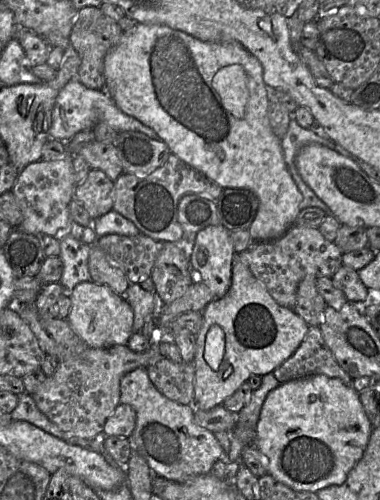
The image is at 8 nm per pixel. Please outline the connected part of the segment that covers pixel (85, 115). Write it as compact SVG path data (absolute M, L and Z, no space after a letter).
M72 79L58 92L51 113L51 125L48 130L49 140L66 142L79 132L92 129L104 122L116 132L138 131L154 140L161 140L158 134L139 120L121 111L105 90L93 90Z

